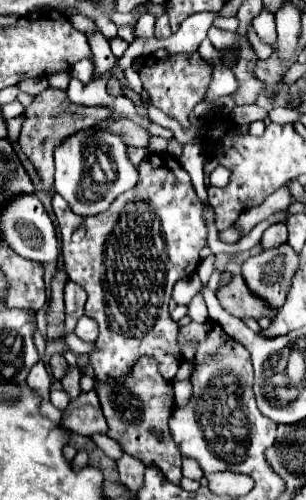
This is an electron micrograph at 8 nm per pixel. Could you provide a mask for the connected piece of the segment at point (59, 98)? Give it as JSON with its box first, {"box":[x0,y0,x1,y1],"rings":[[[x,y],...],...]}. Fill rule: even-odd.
{"box":[19,89,111,187],"rings":[[[45,89],[43,93],[39,93],[33,103],[25,109],[25,121],[21,127],[21,135],[19,135],[19,145],[23,149],[23,153],[31,159],[31,163],[35,165],[35,169],[41,175],[41,181],[45,187],[53,185],[53,149],[55,145],[77,133],[83,129],[93,127],[95,123],[101,123],[105,119],[111,117],[111,109],[107,107],[83,107],[83,105],[75,105],[69,101],[67,93],[61,89]]]}

